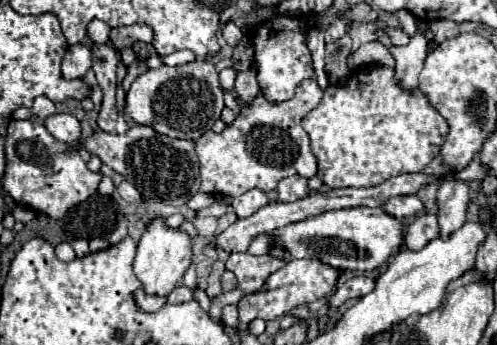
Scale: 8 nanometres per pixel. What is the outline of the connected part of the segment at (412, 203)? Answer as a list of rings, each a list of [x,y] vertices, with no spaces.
[[[406,195],[406,197],[396,197],[396,199],[390,199],[388,203],[382,205],[384,211],[388,211],[390,215],[396,215],[396,217],[412,217],[412,215],[418,215],[424,211],[424,203],[420,197],[416,195]]]

